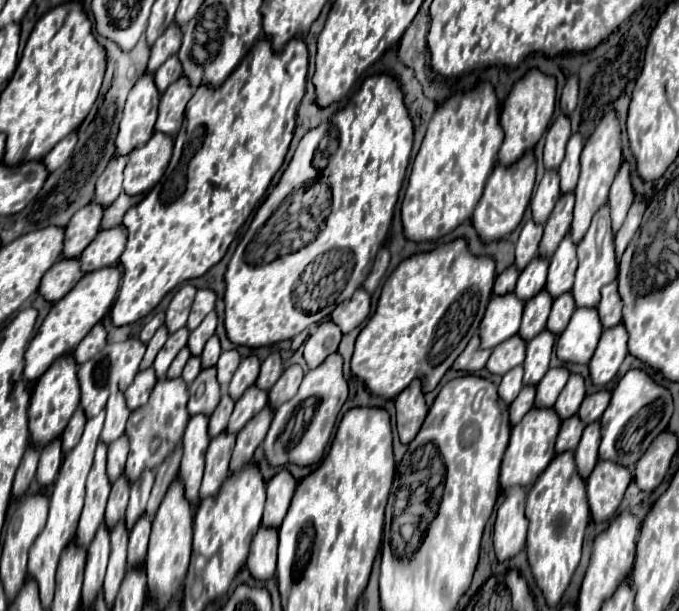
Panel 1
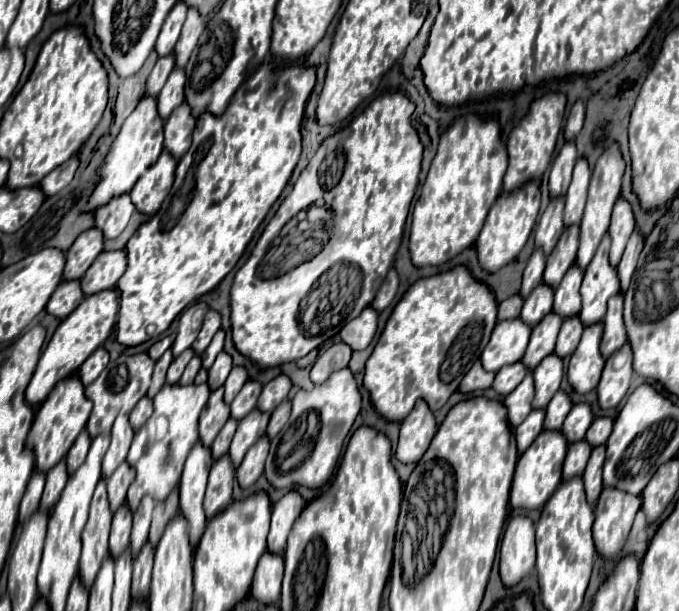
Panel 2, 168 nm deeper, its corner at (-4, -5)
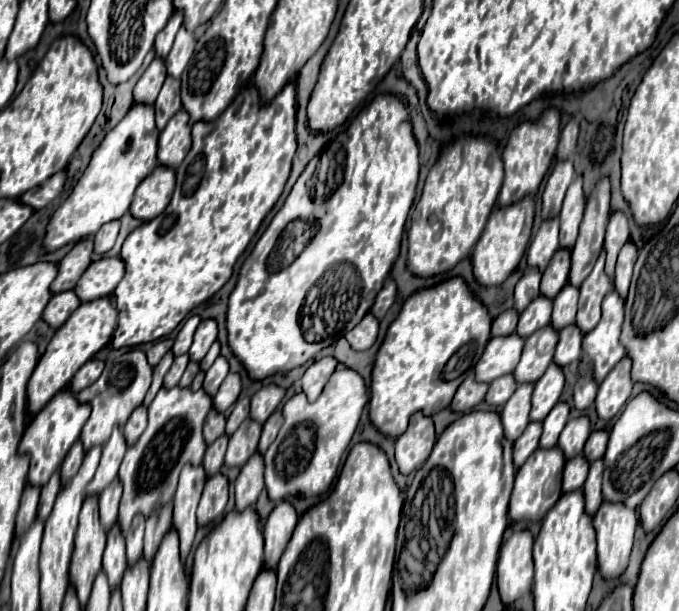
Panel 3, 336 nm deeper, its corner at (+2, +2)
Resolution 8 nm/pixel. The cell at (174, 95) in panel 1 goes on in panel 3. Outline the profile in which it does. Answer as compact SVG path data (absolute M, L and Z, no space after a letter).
M180 110L176 112L166 128L160 134L158 142L158 160L164 166L178 168L178 164L184 160L186 152L190 150L190 126L188 126L188 112Z

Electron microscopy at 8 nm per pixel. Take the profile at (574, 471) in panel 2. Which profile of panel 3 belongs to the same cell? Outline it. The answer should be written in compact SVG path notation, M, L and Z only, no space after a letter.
M582 454L568 458L566 466L564 466L564 474L562 474L562 490L572 492L572 490L582 488L584 480L586 480L586 468L588 466L590 466L590 462Z

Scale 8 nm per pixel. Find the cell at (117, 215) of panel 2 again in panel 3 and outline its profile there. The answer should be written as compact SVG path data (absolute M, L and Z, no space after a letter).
M110 220L106 222L94 236L94 252L96 254L104 254L114 246L114 240L118 236L120 230L120 220Z

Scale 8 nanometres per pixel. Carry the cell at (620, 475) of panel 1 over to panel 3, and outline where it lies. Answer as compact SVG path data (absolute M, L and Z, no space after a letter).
M604 500L594 514L594 528L598 538L598 568L604 578L618 578L624 572L632 550L636 524L636 510L628 508L624 502Z

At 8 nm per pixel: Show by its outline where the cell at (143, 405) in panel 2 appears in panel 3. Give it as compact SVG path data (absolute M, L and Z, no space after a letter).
M142 404L142 406L138 406L138 408L130 414L128 422L124 424L126 442L128 442L128 444L134 444L134 440L138 440L138 436L144 432L144 428L146 428L146 406Z

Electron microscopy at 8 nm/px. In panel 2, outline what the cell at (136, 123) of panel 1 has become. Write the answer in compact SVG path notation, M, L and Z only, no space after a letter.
M144 97L138 107L132 111L132 115L124 121L118 137L114 139L106 159L104 167L100 167L100 183L94 187L88 203L84 205L84 213L94 213L96 209L108 205L114 197L120 197L124 193L130 193L134 183L140 179L140 175L156 163L164 149L164 133L162 133L164 121L158 115L156 109L156 99L154 97Z

